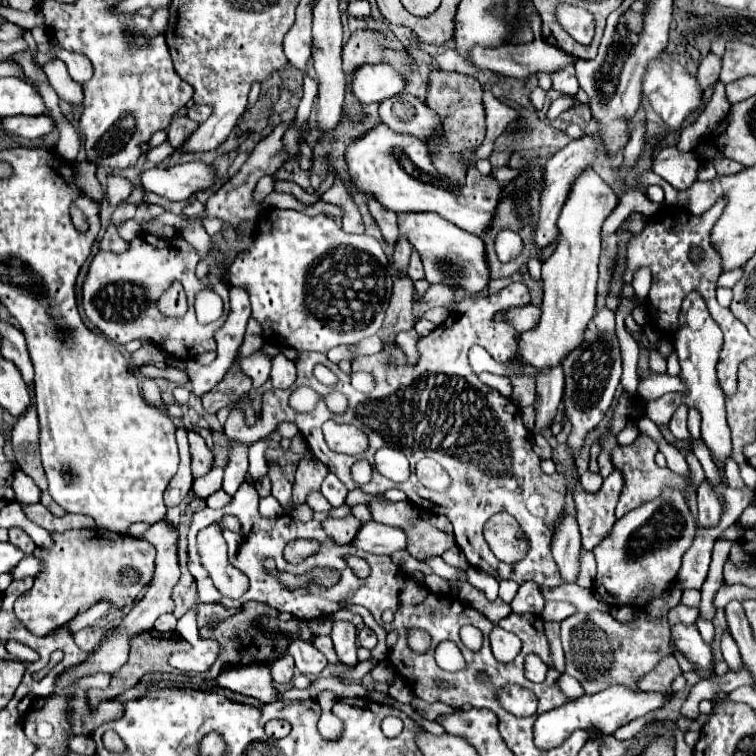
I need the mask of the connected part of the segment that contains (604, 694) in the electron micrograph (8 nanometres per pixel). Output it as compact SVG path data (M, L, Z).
M622 685L616 687L608 687L596 695L584 695L578 697L574 701L564 703L562 707L554 709L554 711L546 711L542 713L536 723L534 723L534 745L538 749L554 749L558 745L562 745L568 735L572 735L576 729L584 729L590 731L594 735L612 735L618 727L626 725L628 721L642 717L654 709L660 709L664 705L666 695L662 693L646 693L646 691L634 691Z

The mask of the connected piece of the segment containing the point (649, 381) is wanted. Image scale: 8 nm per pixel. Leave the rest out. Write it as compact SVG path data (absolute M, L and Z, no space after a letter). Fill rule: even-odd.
M648 371L648 375L644 375L638 383L638 395L644 401L650 399L658 399L662 397L662 393L670 393L670 391L682 391L684 385L680 383L678 377L670 377L668 373L652 373Z

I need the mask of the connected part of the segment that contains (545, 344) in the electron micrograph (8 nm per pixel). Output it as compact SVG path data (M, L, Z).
M594 169L584 171L572 185L572 191L564 203L558 219L560 241L556 251L542 261L542 283L544 283L544 303L542 315L536 327L524 331L518 341L518 359L532 363L534 367L558 367L562 359L578 343L588 329L596 313L596 279L598 279L598 257L600 257L600 227L604 219L618 205L616 193L608 183L596 175Z

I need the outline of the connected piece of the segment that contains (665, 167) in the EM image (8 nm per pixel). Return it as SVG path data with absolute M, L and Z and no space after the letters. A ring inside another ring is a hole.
M662 147L660 151L654 151L650 169L668 181L674 189L682 191L696 181L700 169L700 153L696 149L682 153L676 147Z

